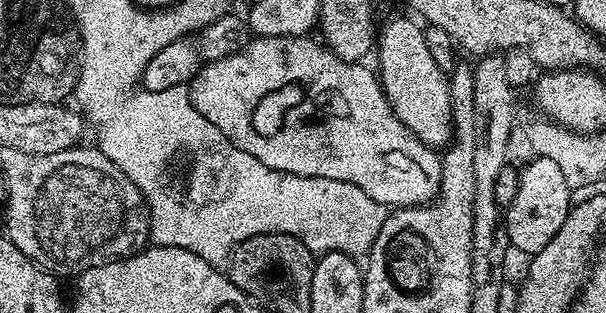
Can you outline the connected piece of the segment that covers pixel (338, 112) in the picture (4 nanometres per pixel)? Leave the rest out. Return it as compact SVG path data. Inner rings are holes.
M261 35L252 38L242 51L233 53L229 57L204 62L189 84L191 100L197 113L201 113L206 119L213 121L213 125L217 125L217 129L221 129L221 133L225 133L225 137L229 137L229 141L233 145L237 145L237 149L245 149L245 153L249 153L249 157L257 157L257 161L261 161L261 165L265 165L271 171L283 171L286 175L300 175L301 177L325 177L333 181L352 183L357 185L357 189L365 189L365 193L369 193L369 197L373 197L373 201L382 203L388 209L421 207L425 203L430 203L439 194L441 165L443 164L440 152L436 148L422 143L416 135L409 133L409 129L405 129L405 125L401 125L401 121L393 113L391 102L385 97L383 84L380 83L378 74L372 68L370 71L369 68L363 67L367 65L362 62L347 63L344 59L338 59L326 45L319 41L314 43L313 40L314 38L306 35L285 37L284 39Z

